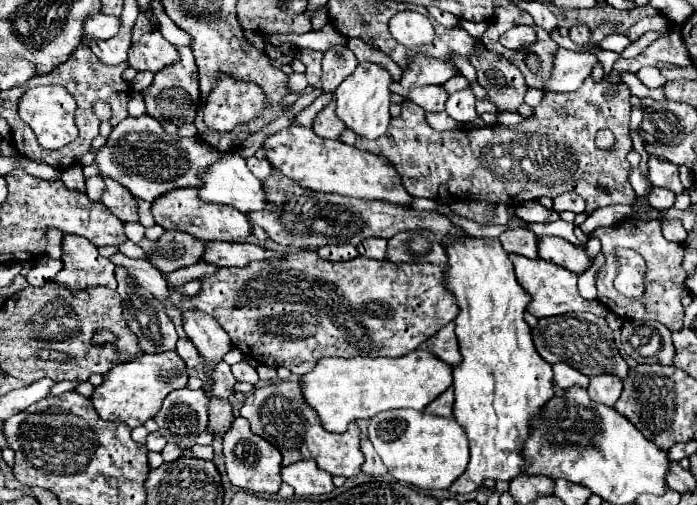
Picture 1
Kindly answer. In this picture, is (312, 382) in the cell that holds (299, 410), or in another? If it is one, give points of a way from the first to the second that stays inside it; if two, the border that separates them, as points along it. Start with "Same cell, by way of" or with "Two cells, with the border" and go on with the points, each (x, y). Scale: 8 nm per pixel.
Two cells, with the border (296, 378), (299, 382), (303, 399), (310, 408), (316, 411), (324, 430), (333, 433), (344, 433), (351, 423), (356, 422)

